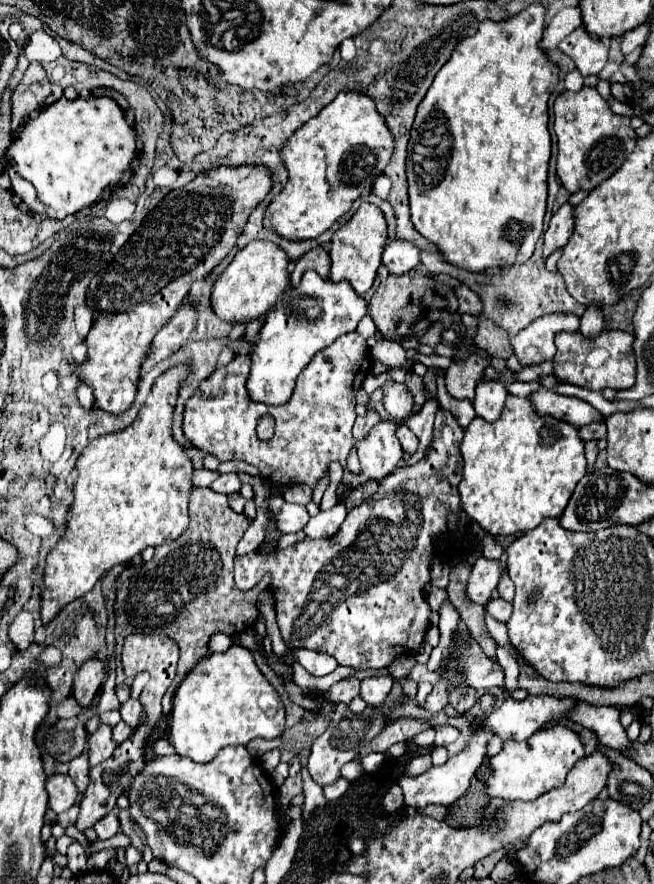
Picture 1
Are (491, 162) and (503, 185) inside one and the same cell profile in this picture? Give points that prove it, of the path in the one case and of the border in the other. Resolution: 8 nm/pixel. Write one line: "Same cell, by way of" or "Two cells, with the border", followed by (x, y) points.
Same cell, by way of (500, 173)

